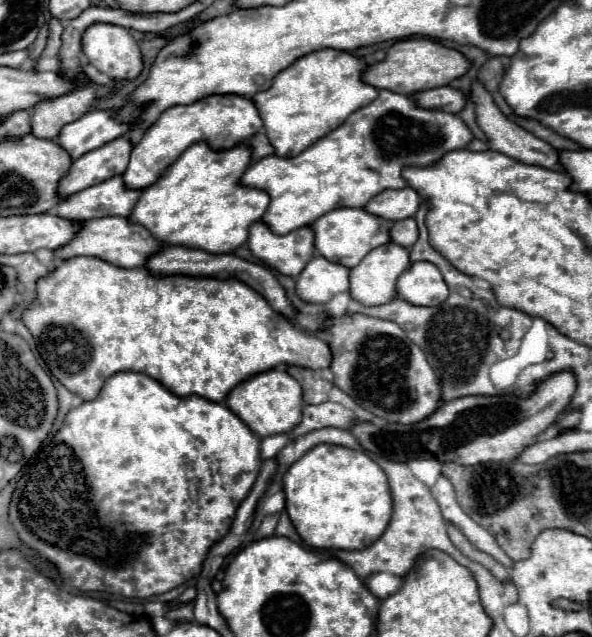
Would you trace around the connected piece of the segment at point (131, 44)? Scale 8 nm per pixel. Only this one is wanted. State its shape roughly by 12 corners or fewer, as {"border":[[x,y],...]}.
{"border":[[90,25],[88,61],[110,79],[144,71],[138,43],[118,25]]}

